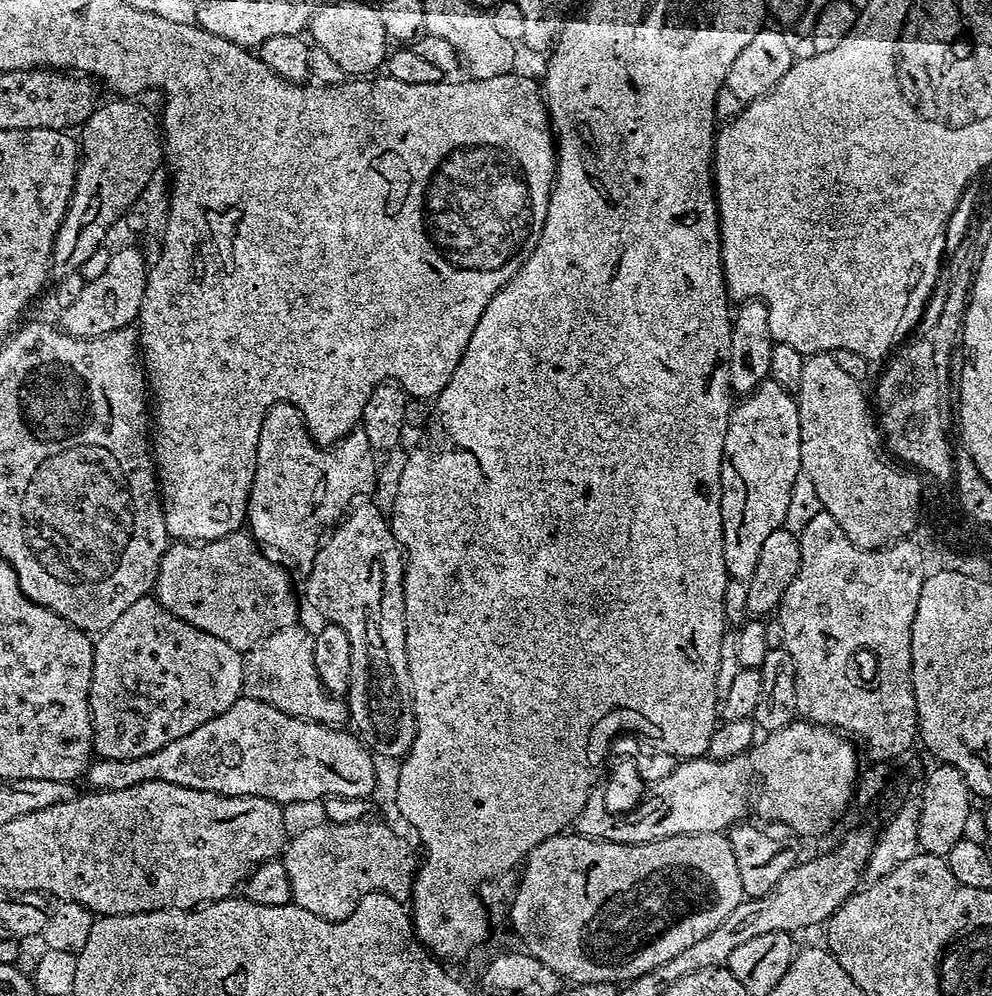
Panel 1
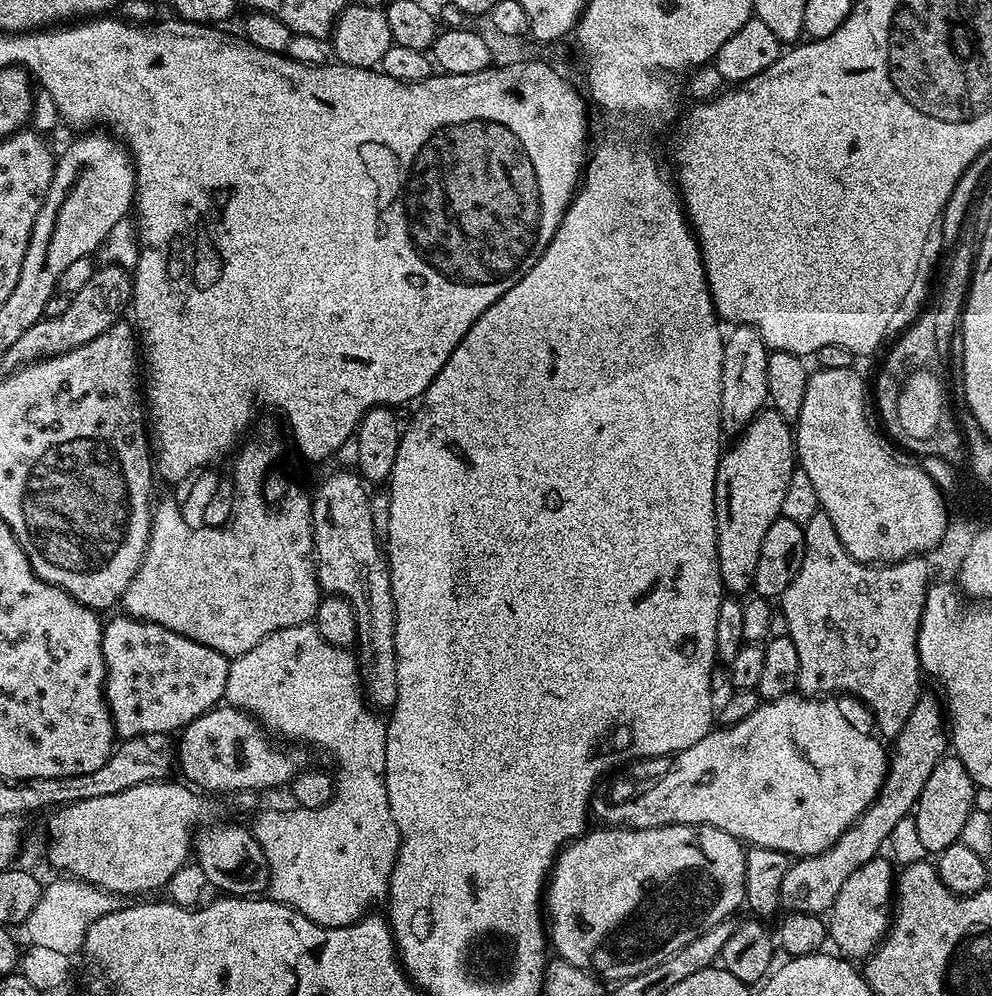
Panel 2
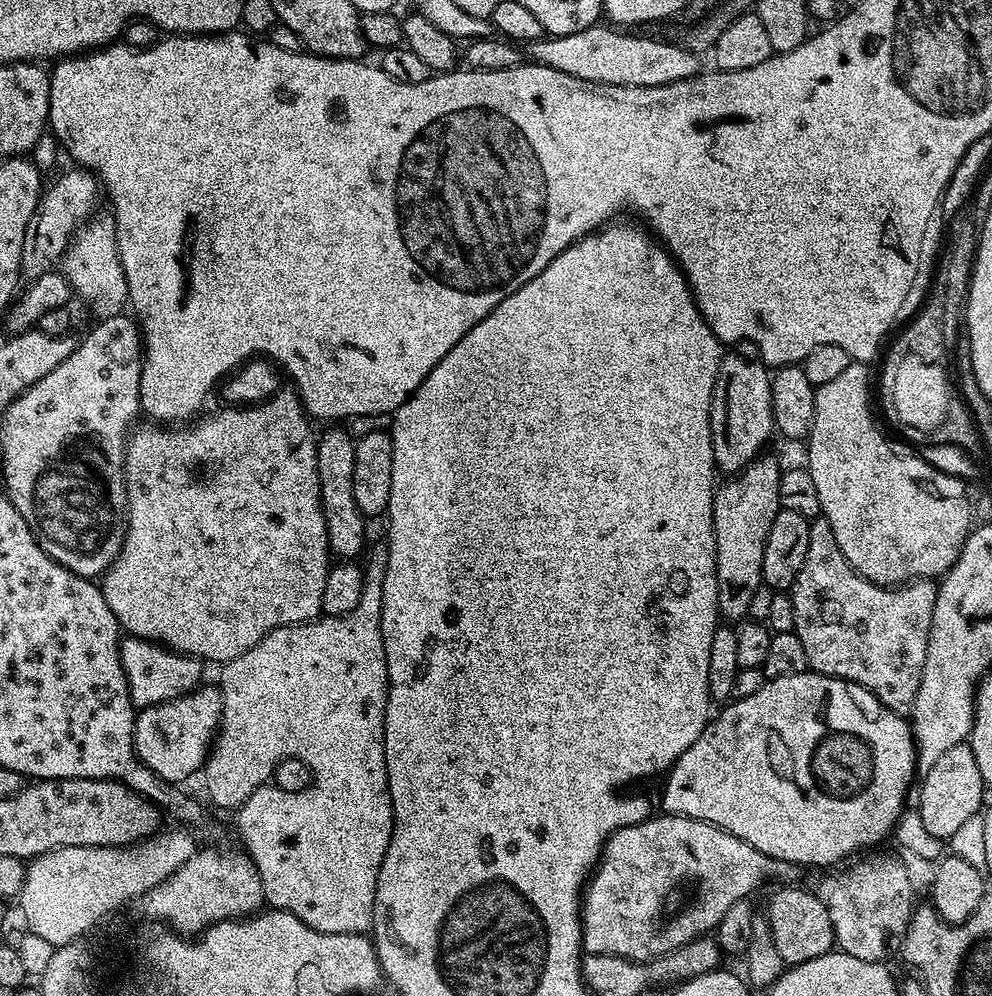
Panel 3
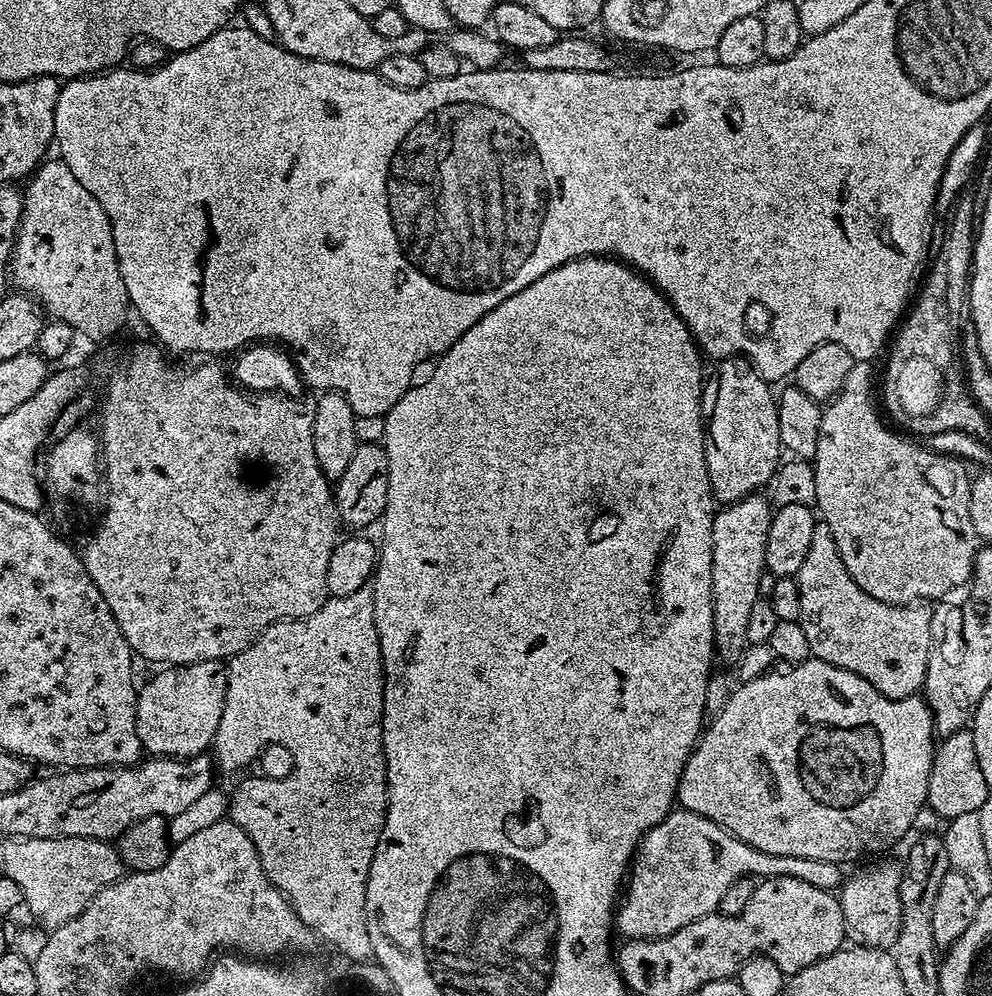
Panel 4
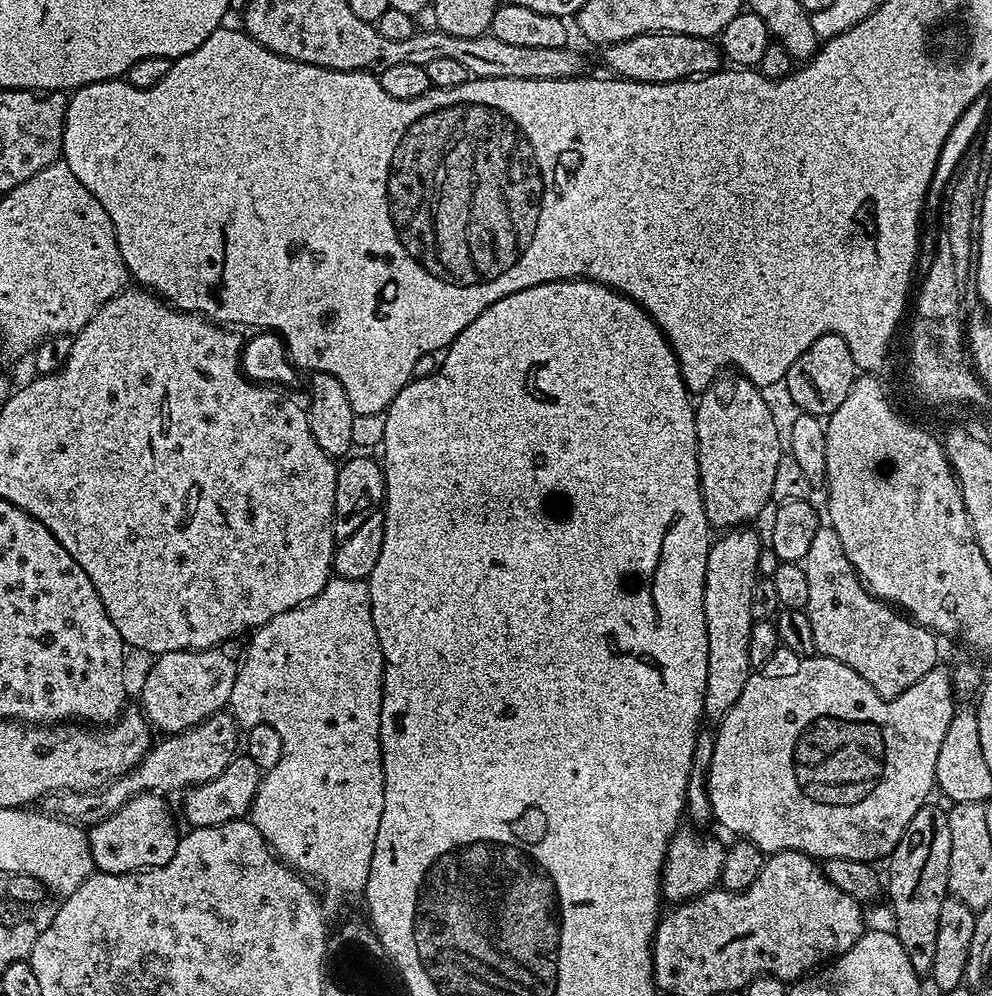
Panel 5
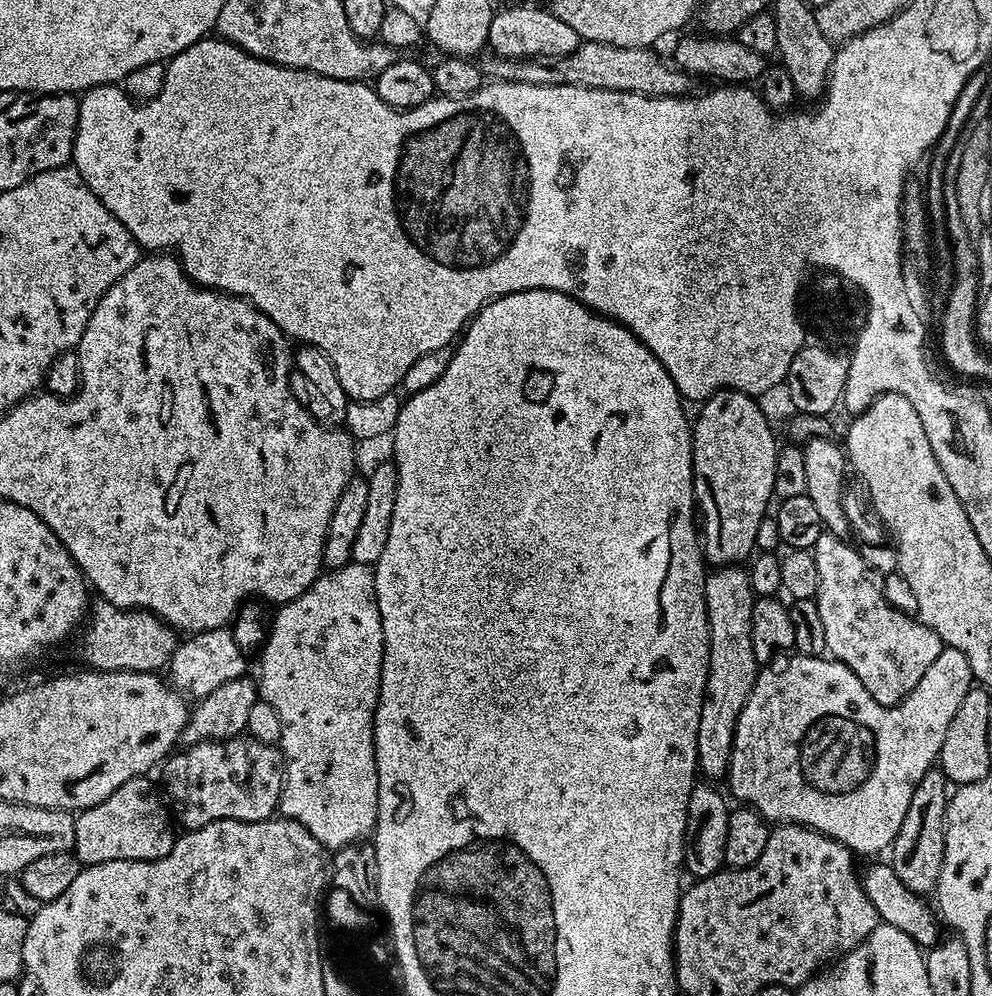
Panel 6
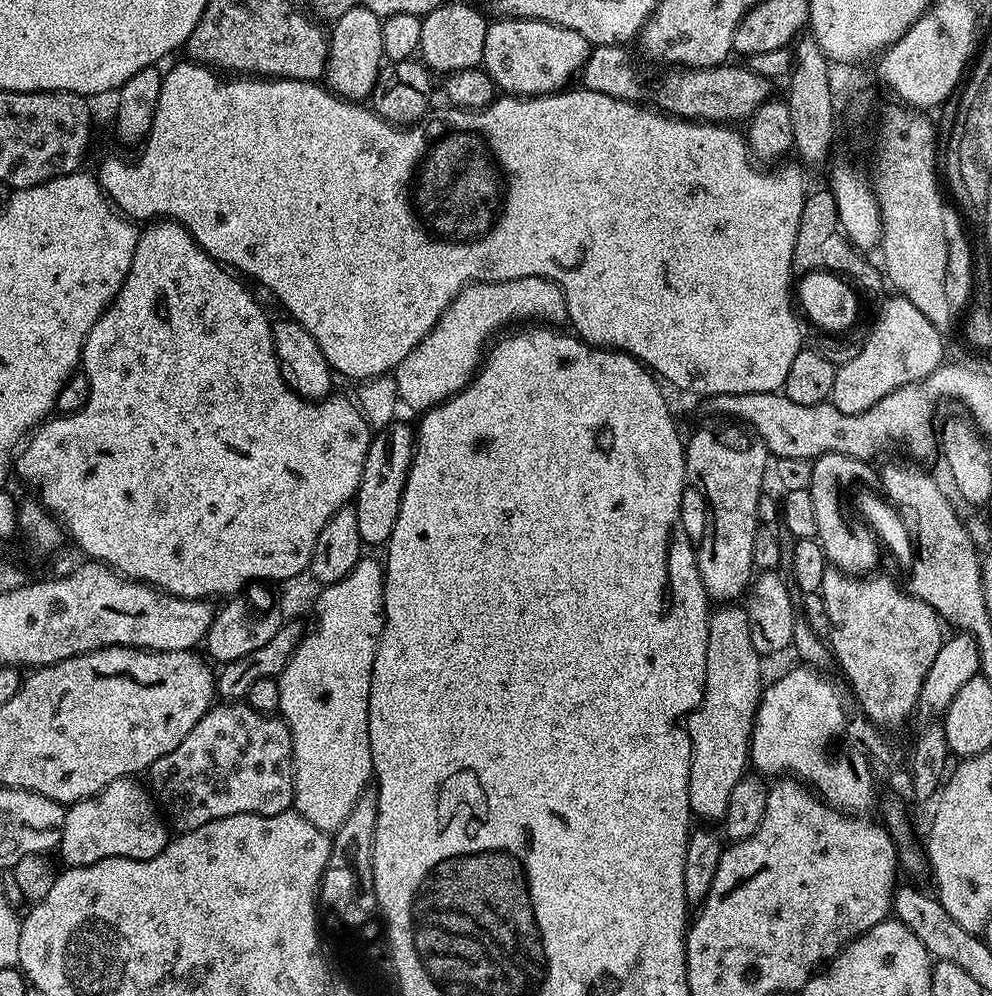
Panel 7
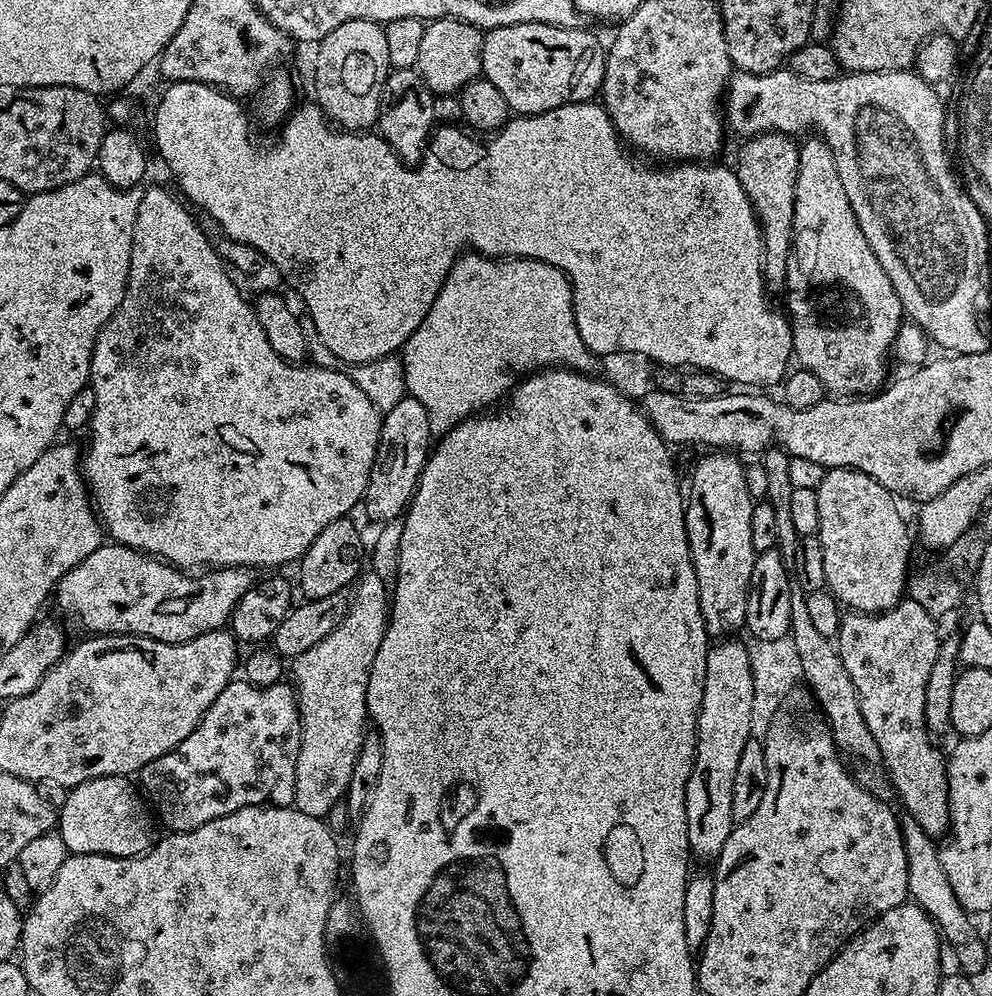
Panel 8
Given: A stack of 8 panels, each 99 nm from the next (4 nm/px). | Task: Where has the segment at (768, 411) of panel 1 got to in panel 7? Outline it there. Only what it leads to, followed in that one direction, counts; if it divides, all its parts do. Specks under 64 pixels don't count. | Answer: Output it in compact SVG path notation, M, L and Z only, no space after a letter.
M747 607L717 608L720 609L717 612L715 609L708 617L704 701L688 717L686 727L692 740L688 793L693 817L720 822L730 802L730 790L738 786L750 764L752 724L756 721L766 679L760 669L762 657L754 646L754 638L750 638Z

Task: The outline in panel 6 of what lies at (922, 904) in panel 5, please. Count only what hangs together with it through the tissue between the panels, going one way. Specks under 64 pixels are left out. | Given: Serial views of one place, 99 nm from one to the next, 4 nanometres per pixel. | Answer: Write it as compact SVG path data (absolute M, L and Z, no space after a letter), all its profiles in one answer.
M938 768L930 769L915 787L910 807L890 849L891 865L906 883L908 889L921 894L935 889L941 874L942 858L945 856L945 810L947 808L948 779Z

